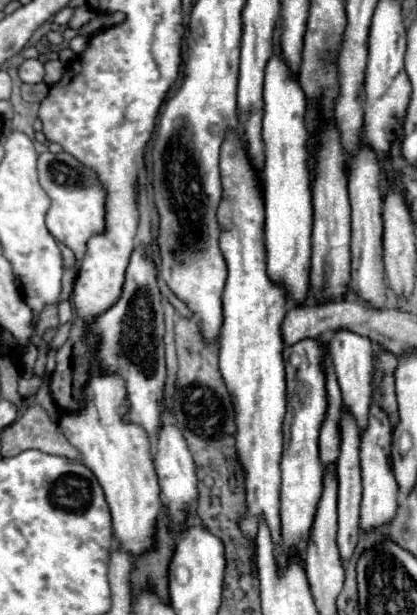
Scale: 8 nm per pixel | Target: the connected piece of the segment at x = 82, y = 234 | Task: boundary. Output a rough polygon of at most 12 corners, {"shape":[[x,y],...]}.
{"shape":[[41,153],[47,229],[77,261],[105,227],[105,191],[69,153]]}

